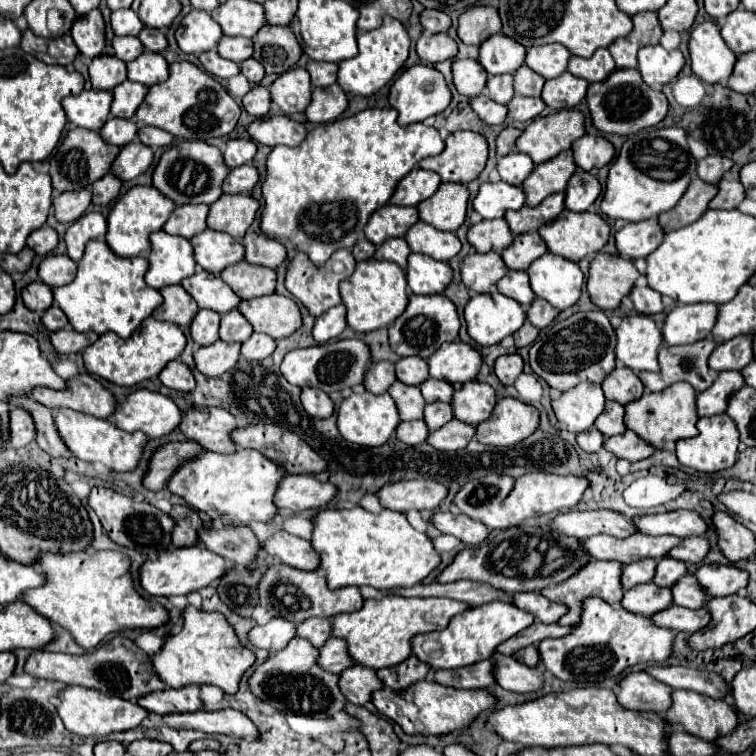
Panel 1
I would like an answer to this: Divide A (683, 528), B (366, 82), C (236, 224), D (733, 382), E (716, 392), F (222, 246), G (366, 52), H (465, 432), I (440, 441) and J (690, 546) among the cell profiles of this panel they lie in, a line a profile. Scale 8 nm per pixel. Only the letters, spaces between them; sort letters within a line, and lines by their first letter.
A
B G
C
D E
F
H I
J

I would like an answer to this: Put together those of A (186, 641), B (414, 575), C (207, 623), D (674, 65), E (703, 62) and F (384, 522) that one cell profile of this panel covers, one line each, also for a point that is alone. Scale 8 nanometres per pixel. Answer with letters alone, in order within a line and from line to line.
A C
B F
D
E

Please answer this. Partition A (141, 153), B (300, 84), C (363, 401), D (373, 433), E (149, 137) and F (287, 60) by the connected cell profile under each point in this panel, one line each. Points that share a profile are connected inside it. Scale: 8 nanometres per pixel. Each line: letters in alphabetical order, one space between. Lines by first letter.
A
B
C D
E
F

